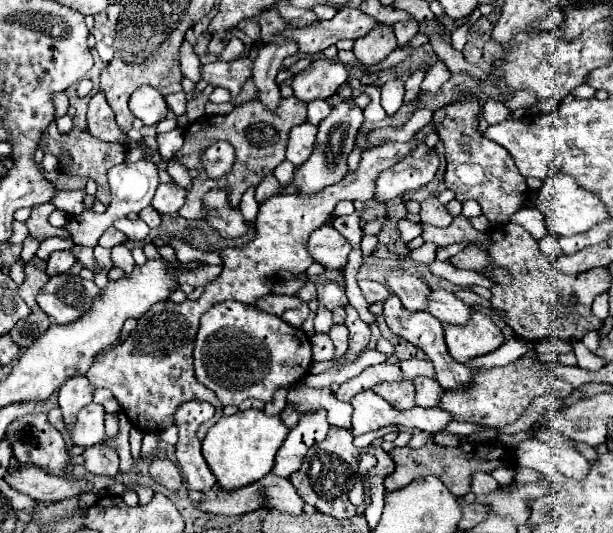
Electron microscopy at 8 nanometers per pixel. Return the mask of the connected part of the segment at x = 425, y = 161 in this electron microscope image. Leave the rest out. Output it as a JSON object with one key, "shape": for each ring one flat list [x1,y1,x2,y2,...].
{"shape":[[420,144,420,148,416,148,410,156,406,156,402,162,394,164,378,176,374,200,384,204,396,196,402,196,404,192,418,190,436,176,438,168,440,156,436,148]]}

